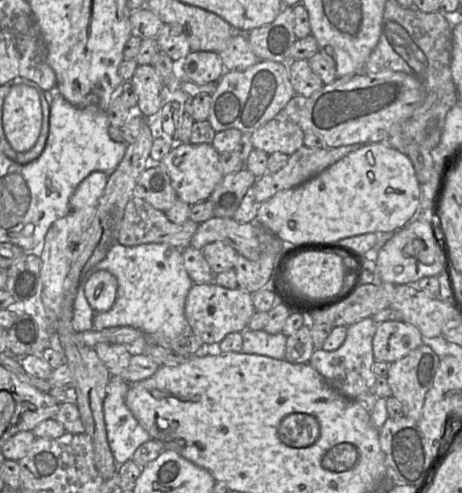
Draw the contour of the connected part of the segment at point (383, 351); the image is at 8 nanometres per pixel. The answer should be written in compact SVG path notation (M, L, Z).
M385 321L377 324L372 348L375 360L393 363L423 344L421 333L402 321Z

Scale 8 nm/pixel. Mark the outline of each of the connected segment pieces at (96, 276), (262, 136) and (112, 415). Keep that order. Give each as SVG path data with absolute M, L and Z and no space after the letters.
M98 270L88 278L84 286L84 294L96 313L105 312L115 303L117 289L118 280L116 276L107 270Z
M279 112L271 120L251 134L253 147L267 154L281 152L288 156L304 145L305 133L284 112Z
M118 375L111 376L103 404L107 439L118 465L130 460L141 444L153 439L126 404L129 387L130 383Z

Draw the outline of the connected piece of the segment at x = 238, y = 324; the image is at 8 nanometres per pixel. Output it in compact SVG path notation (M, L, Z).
M214 282L194 283L187 294L184 307L189 332L199 337L204 345L218 345L229 333L245 331L256 311L252 295L239 287L228 289Z

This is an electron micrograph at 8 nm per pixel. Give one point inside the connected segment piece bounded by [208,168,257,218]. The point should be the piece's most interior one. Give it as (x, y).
(227, 196)

